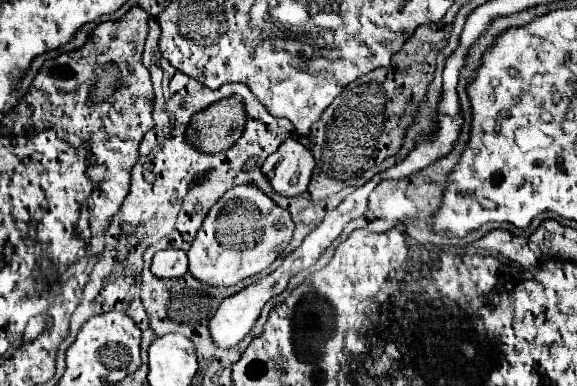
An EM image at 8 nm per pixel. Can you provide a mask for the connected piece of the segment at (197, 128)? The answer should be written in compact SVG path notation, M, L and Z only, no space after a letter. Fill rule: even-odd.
M231 96L197 112L185 132L185 142L203 154L229 150L245 128L245 108L239 96Z

